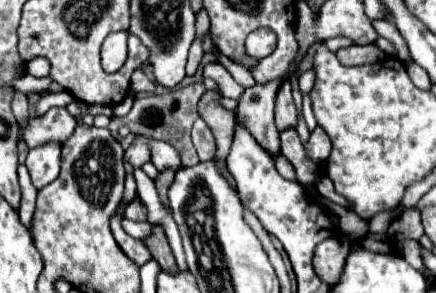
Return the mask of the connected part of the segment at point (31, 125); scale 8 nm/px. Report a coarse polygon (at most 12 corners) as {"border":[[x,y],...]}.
{"border":[[65,107],[29,117],[23,141],[29,149],[47,141],[63,143],[77,117]]}

